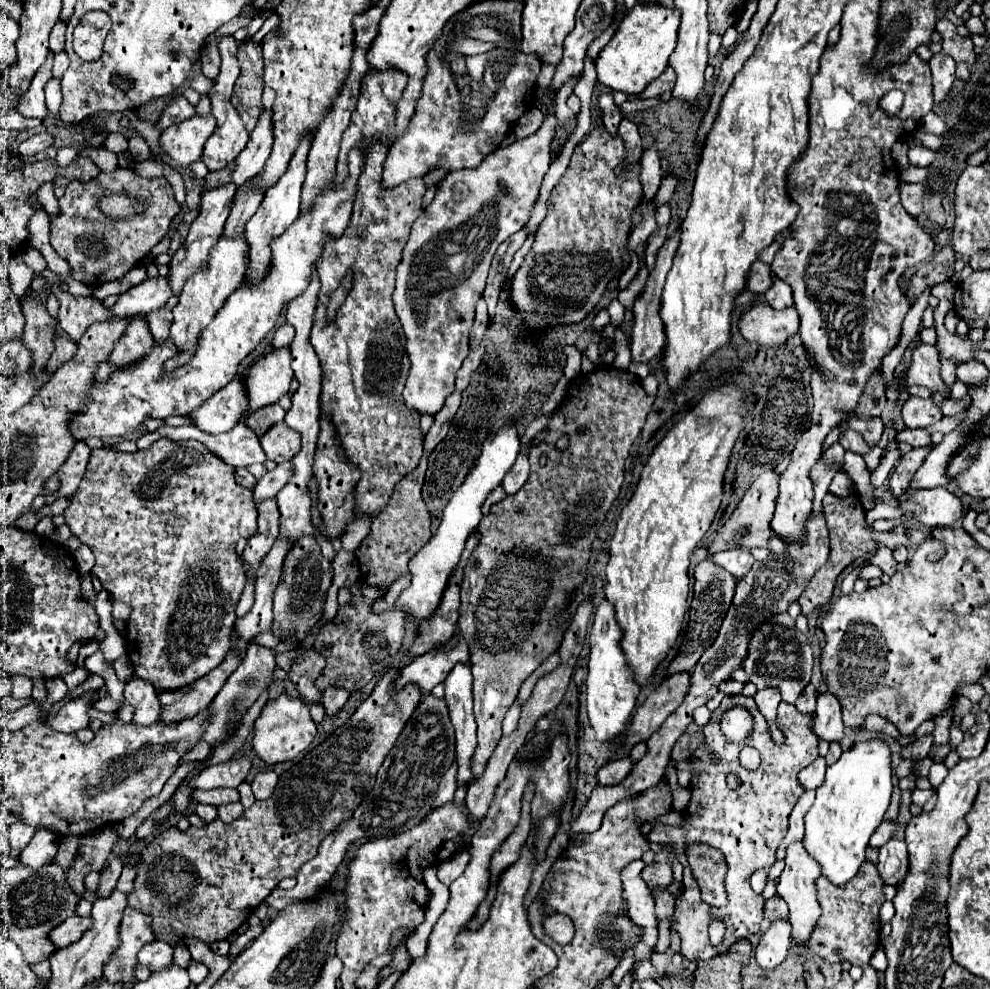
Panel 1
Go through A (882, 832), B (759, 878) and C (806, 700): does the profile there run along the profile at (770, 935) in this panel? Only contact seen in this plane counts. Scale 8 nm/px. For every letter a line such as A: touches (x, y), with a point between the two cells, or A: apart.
A: apart
B: apart
C: apart

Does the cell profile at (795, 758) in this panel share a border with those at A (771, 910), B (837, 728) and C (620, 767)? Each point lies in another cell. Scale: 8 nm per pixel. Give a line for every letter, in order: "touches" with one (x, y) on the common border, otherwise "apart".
A: touches (763, 909)
B: touches (812, 729)
C: apart

